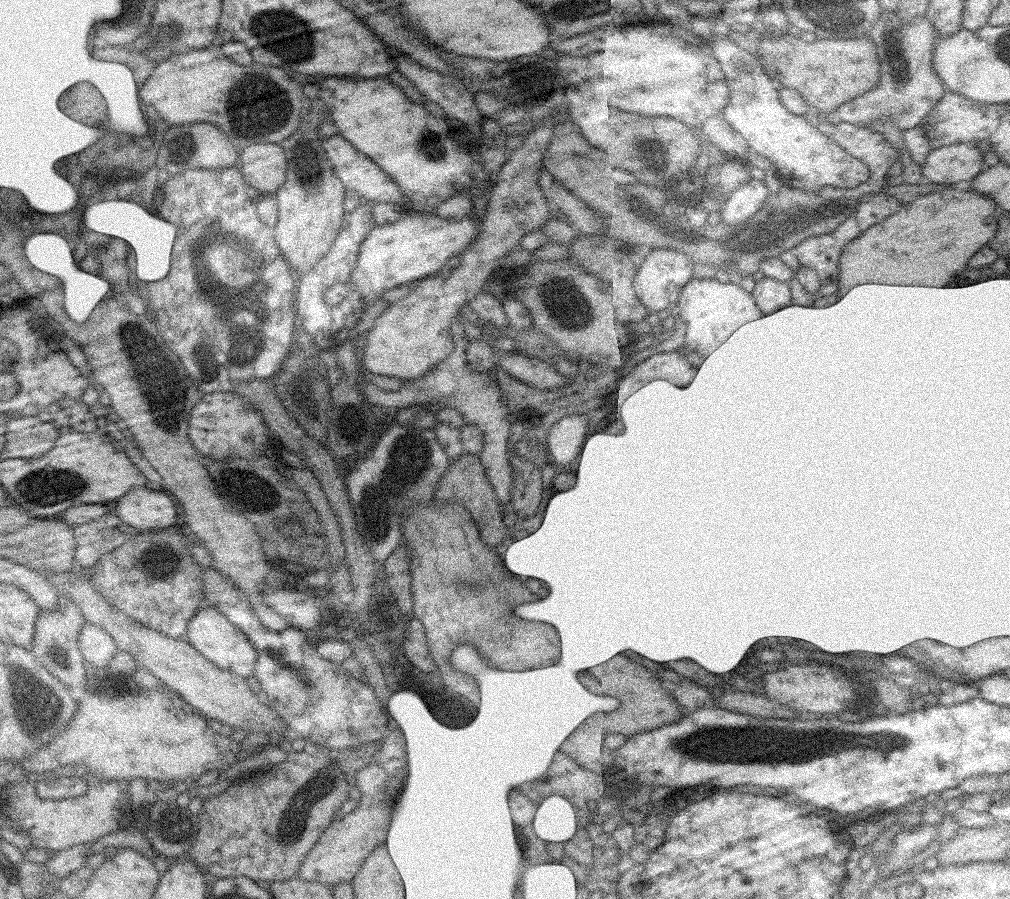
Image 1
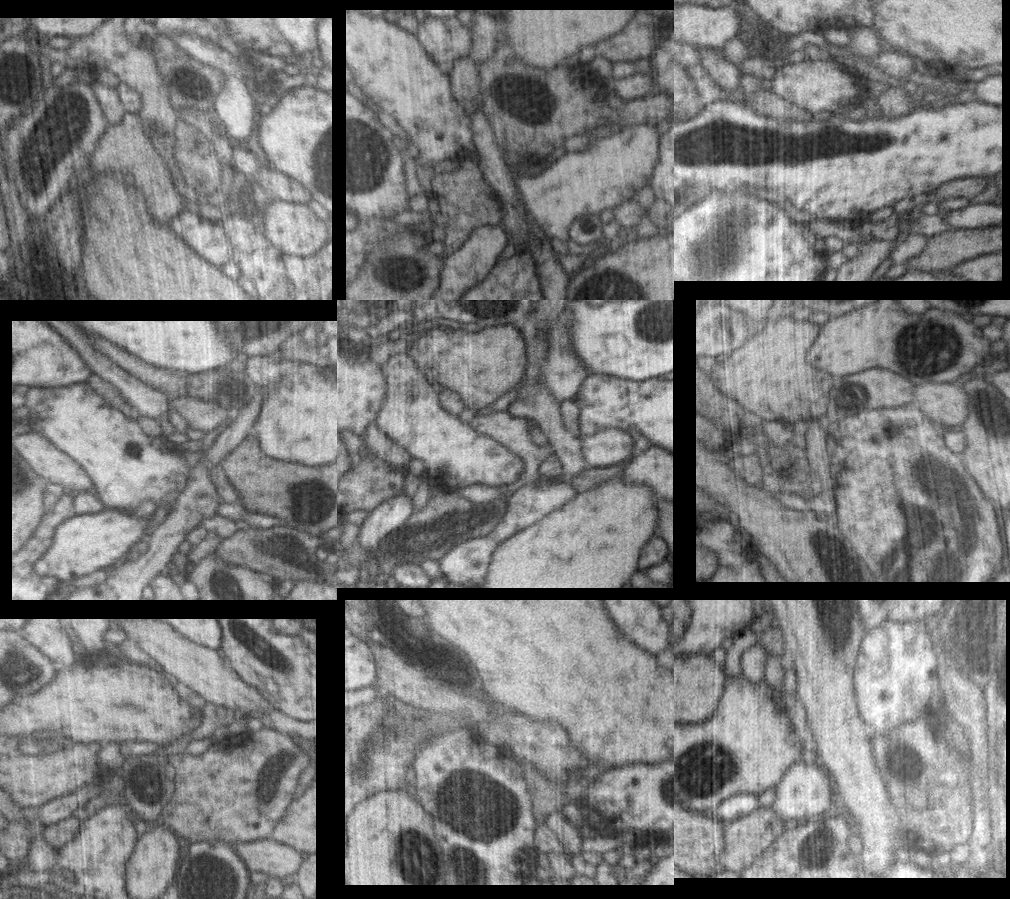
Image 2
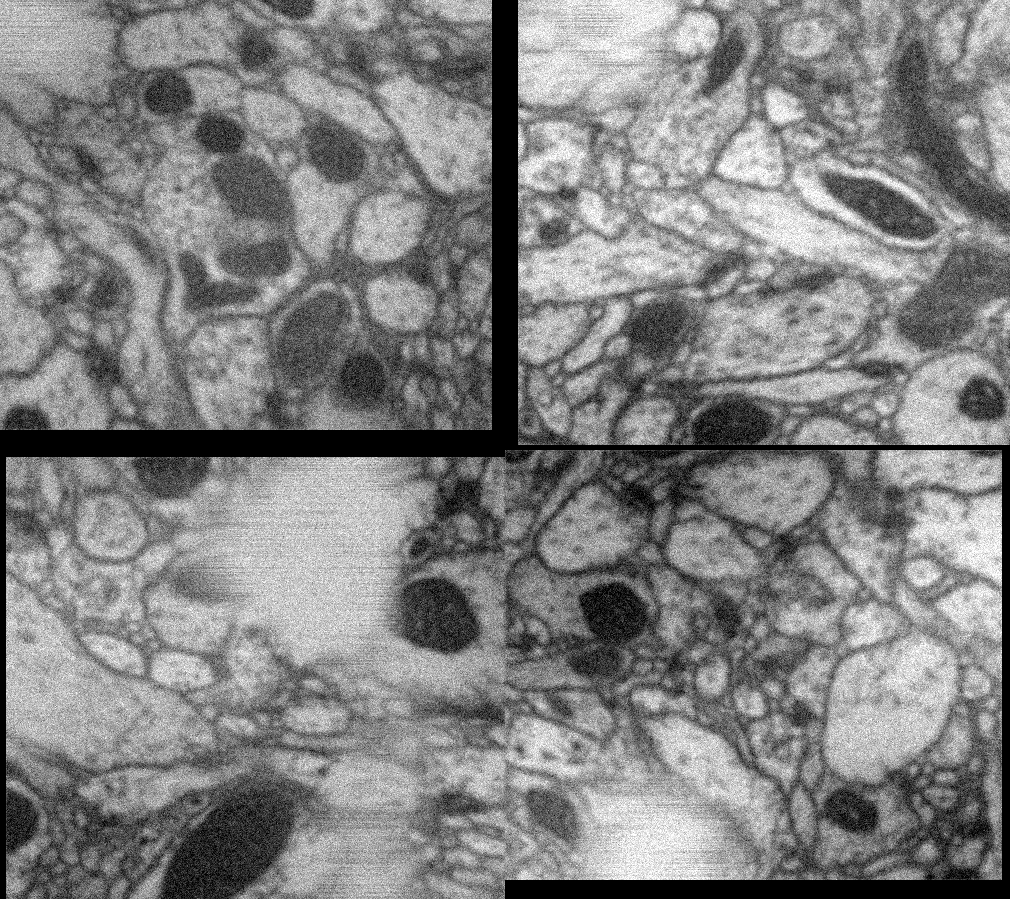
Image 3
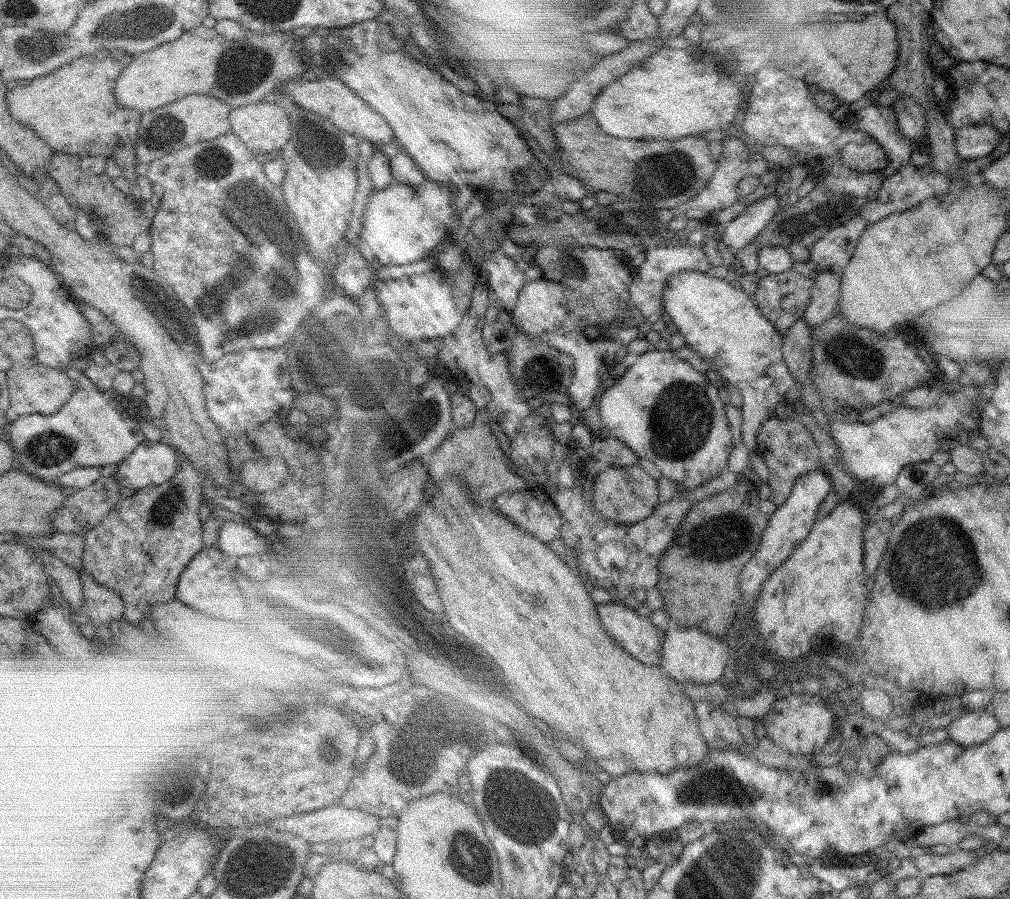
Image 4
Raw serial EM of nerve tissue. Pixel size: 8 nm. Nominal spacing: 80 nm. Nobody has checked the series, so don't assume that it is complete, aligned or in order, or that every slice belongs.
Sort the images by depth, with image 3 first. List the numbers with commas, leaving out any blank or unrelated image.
3, 4, 2, 1

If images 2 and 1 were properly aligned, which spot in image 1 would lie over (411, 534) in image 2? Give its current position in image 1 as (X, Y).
(767, 225)

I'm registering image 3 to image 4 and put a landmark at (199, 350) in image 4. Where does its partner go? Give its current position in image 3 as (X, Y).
(178, 304)

